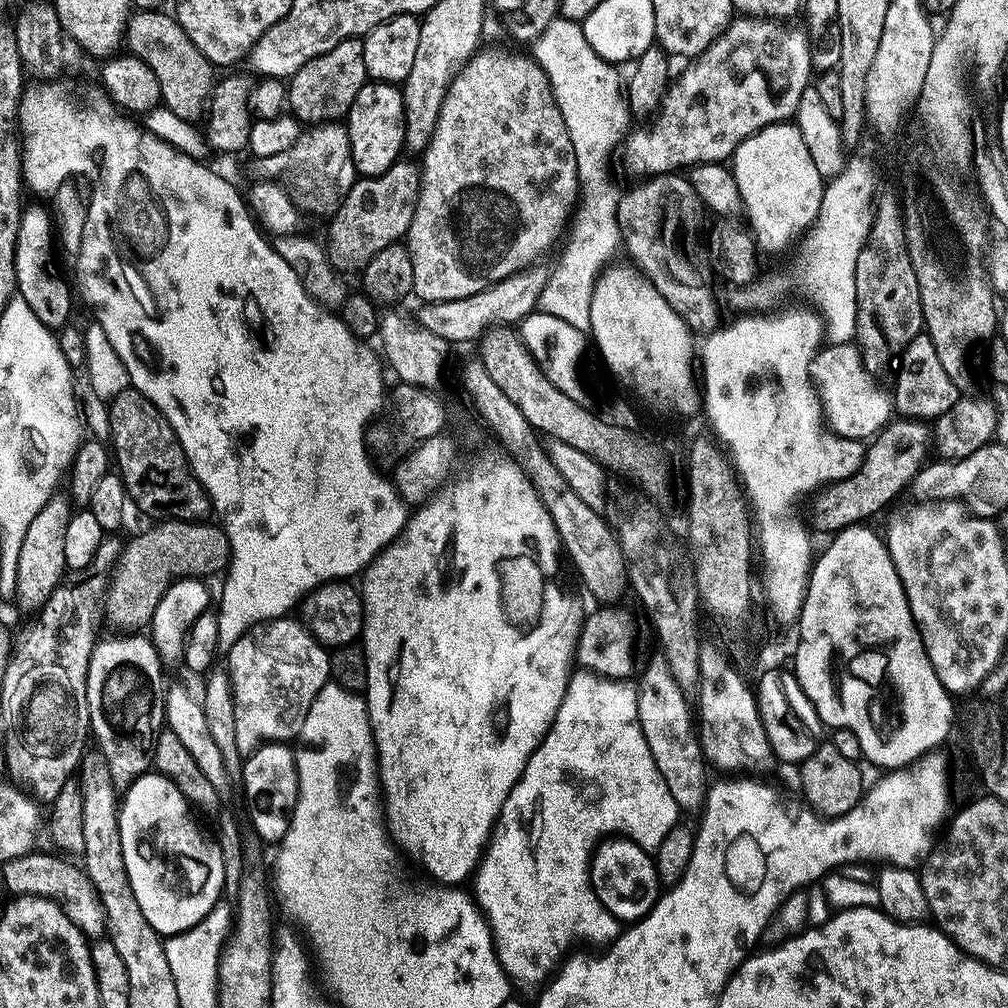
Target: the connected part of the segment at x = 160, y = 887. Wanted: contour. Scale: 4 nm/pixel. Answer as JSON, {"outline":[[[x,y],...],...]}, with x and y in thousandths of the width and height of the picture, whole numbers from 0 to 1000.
{"outline":[[[148,764],[121,786],[117,798],[119,838],[129,883],[160,930],[192,920],[219,892],[222,883],[220,847],[213,832],[205,833],[194,818],[187,793],[169,772]]]}

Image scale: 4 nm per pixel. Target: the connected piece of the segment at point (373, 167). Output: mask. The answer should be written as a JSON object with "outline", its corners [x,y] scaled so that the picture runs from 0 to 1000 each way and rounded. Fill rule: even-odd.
{"outline":[[[363,81],[343,116],[349,160],[358,176],[377,175],[398,158],[401,142],[401,93],[394,84]]]}

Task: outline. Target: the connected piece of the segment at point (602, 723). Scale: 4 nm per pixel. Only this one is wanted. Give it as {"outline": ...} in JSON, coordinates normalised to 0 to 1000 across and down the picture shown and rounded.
{"outline":[[[575,665],[572,668],[572,671],[570,668],[563,676],[563,684],[558,692],[558,700],[554,700],[554,708],[550,712],[550,716],[544,721],[540,734],[532,741],[530,748],[526,748],[514,776],[506,784],[506,788],[496,805],[496,811],[492,813],[492,820],[485,832],[483,842],[470,866],[470,874],[472,873],[470,892],[476,904],[479,905],[484,920],[488,923],[492,948],[495,949],[496,956],[505,969],[509,973],[517,972],[520,976],[534,975],[533,977],[535,977],[537,974],[543,973],[546,965],[557,955],[558,949],[564,943],[563,940],[570,933],[588,933],[589,936],[595,937],[594,938],[602,938],[615,928],[617,924],[616,914],[612,913],[609,907],[605,907],[605,903],[601,903],[601,899],[597,899],[597,895],[591,890],[587,882],[587,872],[583,863],[591,838],[608,827],[614,827],[621,831],[625,825],[635,825],[635,829],[658,829],[658,831],[661,831],[661,827],[665,827],[665,823],[672,820],[674,813],[671,813],[677,810],[677,804],[669,794],[669,788],[665,788],[653,760],[649,760],[645,740],[641,740],[641,732],[637,728],[633,716],[631,683],[626,678],[617,675],[605,675],[582,665]]]}

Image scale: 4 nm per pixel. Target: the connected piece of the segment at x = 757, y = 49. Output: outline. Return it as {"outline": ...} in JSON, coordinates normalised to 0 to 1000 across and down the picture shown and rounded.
{"outline":[[[754,14],[731,15],[710,40],[684,63],[687,64],[664,82],[654,107],[646,116],[647,124],[644,127],[628,126],[617,140],[619,163],[631,177],[721,160],[741,135],[764,123],[782,121],[789,116],[796,89],[804,86],[808,75],[802,34],[793,23],[773,24],[770,20],[774,21]]]}

